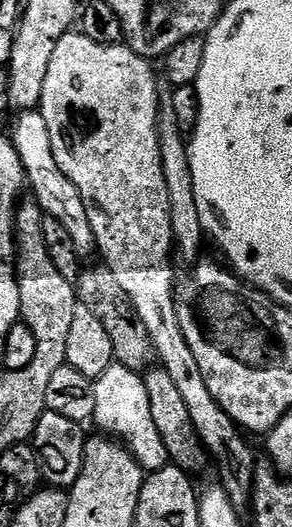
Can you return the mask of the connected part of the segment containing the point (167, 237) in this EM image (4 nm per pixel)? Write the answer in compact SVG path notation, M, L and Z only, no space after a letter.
M82 33L63 35L58 41L58 45L54 45L54 57L50 57L50 73L46 73L46 85L42 85L42 97L38 109L42 113L42 117L46 117L46 129L50 129L50 145L54 145L54 161L58 161L58 169L62 169L62 173L66 173L66 177L70 177L70 181L74 181L74 185L78 185L78 193L86 205L86 217L90 217L90 229L94 229L95 250L104 254L103 266L108 267L110 273L114 273L115 279L122 285L122 289L126 289L138 317L142 317L142 325L146 325L151 350L154 352L155 358L156 355L160 358L157 359L159 366L164 367L166 373L170 373L170 378L175 382L176 388L181 391L182 398L186 400L186 409L190 409L190 421L194 421L194 429L204 442L211 462L212 459L216 462L216 471L220 474L219 486L223 487L224 492L228 494L236 508L244 509L249 506L252 497L252 485L256 481L258 460L256 460L255 453L252 452L251 445L244 440L245 432L220 408L218 401L214 401L214 397L210 397L210 389L206 389L206 377L202 377L202 369L198 369L198 361L195 360L194 353L190 353L190 345L186 345L186 339L182 337L182 325L178 325L178 313L176 312L178 299L174 294L174 283L172 287L174 244L170 225L170 193L166 193L166 173L162 173L162 153L158 137L162 96L160 96L160 87L156 84L156 75L152 72L152 67L153 64L149 60L134 53L126 45L98 45L98 41L90 41L90 37L86 37Z

